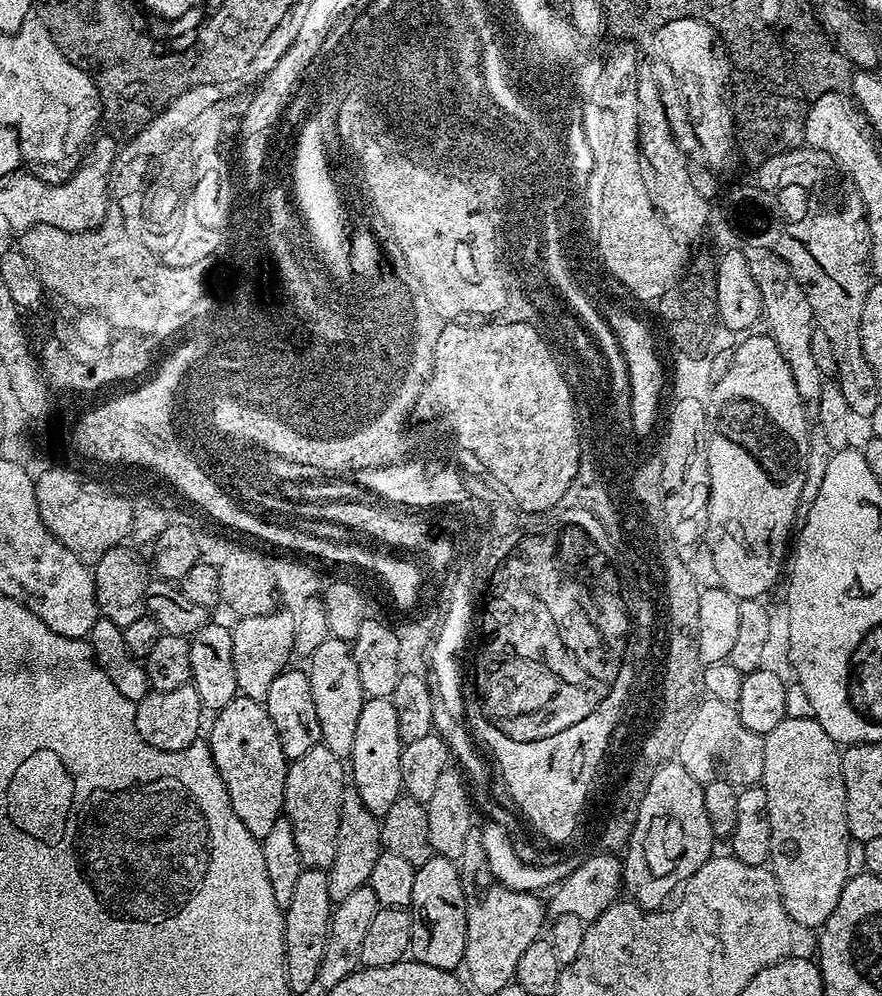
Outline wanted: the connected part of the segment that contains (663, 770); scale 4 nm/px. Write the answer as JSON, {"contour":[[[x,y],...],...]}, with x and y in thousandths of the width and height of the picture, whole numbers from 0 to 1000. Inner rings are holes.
{"contour":[[[769,765],[749,767],[732,789],[721,823],[717,826],[717,840],[712,843],[705,859],[705,888],[711,899],[731,914],[752,912],[766,893],[810,858],[807,846],[810,840],[805,833],[805,821],[800,821],[800,805],[795,784],[787,782]]]}

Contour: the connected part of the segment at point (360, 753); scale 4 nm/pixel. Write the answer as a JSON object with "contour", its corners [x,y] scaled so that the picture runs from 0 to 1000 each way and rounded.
{"contour":[[[439,699],[416,700],[401,736],[401,749],[397,760],[397,787],[406,801],[410,801],[415,813],[423,815],[427,821],[434,821],[438,813],[442,813],[442,809],[447,809],[447,805],[456,797],[455,750],[451,716],[447,714],[443,702]]]}

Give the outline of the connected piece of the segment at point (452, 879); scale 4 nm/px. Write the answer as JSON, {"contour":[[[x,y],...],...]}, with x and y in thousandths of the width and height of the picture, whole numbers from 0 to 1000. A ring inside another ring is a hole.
{"contour":[[[491,857],[469,878],[469,902],[465,909],[467,918],[466,963],[483,970],[507,976],[520,973],[526,967],[528,954],[528,914],[531,903],[526,900],[522,872],[505,859]]]}

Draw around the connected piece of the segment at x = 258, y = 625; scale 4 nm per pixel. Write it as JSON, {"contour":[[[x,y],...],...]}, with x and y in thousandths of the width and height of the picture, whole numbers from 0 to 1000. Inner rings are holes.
{"contour":[[[321,612],[298,614],[291,618],[273,618],[262,628],[265,681],[271,698],[298,704],[306,693],[306,685],[328,670],[333,656],[333,624]]]}

